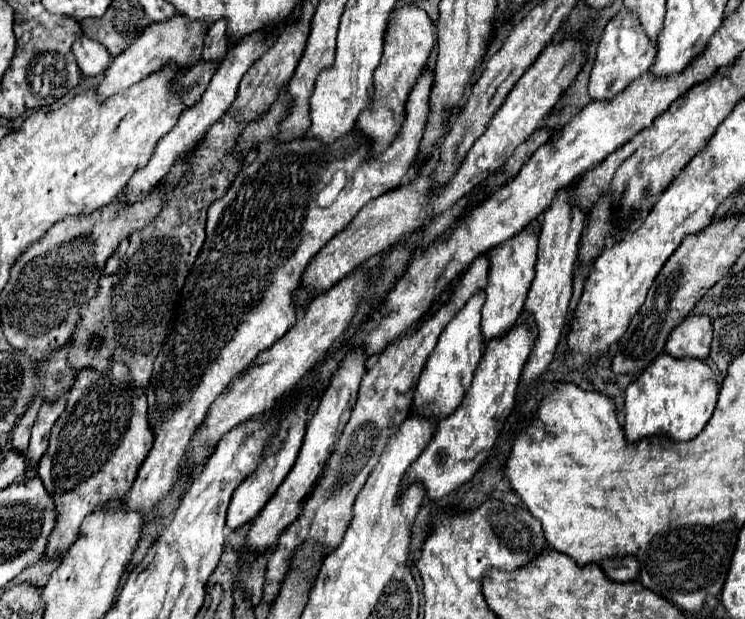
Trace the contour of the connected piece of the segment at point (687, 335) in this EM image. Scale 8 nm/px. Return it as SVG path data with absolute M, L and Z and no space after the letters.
M687 316L669 336L665 352L671 356L689 356L705 360L709 356L713 324L709 316Z

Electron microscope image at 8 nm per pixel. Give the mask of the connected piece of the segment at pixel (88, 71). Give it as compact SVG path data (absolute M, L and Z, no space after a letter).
M83 36L73 44L73 54L77 58L79 70L85 76L97 76L99 72L103 72L109 66L109 52L105 46L101 46L99 42L93 42L91 38Z

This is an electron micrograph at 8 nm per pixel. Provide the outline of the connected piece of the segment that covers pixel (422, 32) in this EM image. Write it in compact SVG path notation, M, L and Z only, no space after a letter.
M403 4L393 10L393 16L389 20L385 42L383 42L383 58L379 68L373 76L373 96L371 106L363 112L363 116L357 120L359 128L365 132L369 140L373 140L373 152L383 152L391 140L397 136L403 120L405 120L405 100L417 82L419 74L427 66L425 60L429 60L431 50L435 44L435 36L431 30L431 18L425 10Z

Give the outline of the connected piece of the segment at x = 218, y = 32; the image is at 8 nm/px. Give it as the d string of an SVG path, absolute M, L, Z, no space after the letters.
M217 20L215 24L211 24L207 38L205 38L205 46L203 46L203 60L213 60L213 64L221 64L225 54L227 54L227 22L225 20Z

